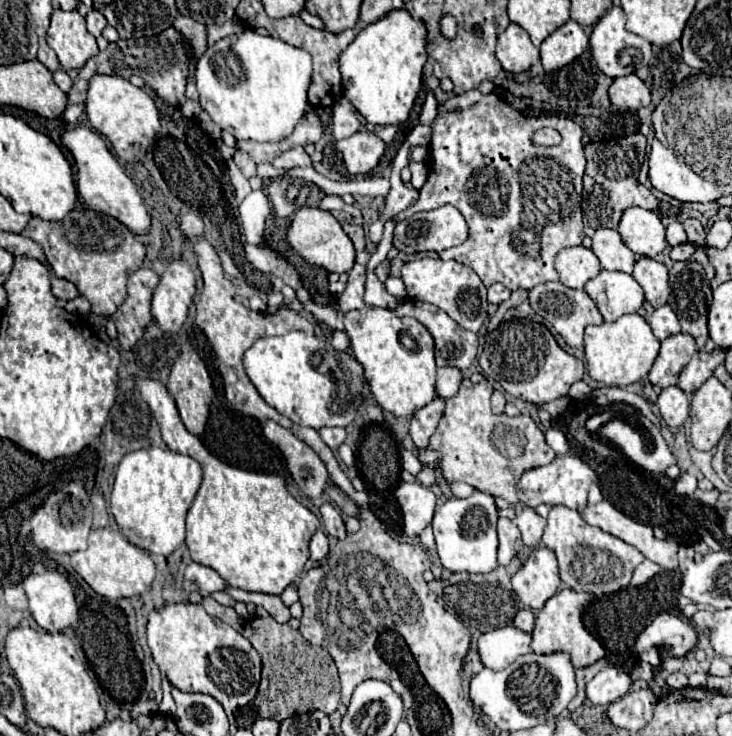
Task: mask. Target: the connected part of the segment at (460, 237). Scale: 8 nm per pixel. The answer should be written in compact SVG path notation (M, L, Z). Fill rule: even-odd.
M449 204L429 210L429 212L417 212L407 220L401 220L395 226L395 238L393 246L397 246L405 254L415 254L415 252L441 252L451 246L459 246L467 240L469 228L461 212Z

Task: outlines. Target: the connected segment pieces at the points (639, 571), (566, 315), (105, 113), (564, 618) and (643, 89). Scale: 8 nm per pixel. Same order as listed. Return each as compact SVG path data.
M643 560L643 562L635 568L635 572L633 572L633 578L631 578L629 586L641 586L641 584L645 584L645 582L647 582L647 580L651 580L659 570L661 570L661 568L659 568L655 562Z
M545 282L545 284L537 284L531 292L529 292L529 302L531 308L543 316L545 320L549 320L555 330L561 334L561 338L565 340L567 346L571 348L581 348L583 346L583 330L589 324L601 324L603 316L597 310L595 302L591 300L591 296L585 290L573 290L567 288L563 282Z
M95 74L89 82L85 106L87 106L87 118L89 118L91 128L111 142L117 158L123 162L133 160L135 142L141 146L141 150L147 150L147 146L155 140L157 132L161 130L159 112L153 98L145 94L141 88L133 86L129 80L119 78L119 76Z
M565 588L565 590L557 592L555 596L551 596L545 602L545 606L539 610L537 620L535 620L533 642L531 642L533 652L551 654L553 650L565 650L565 652L571 654L575 668L589 666L589 664L597 662L599 658L603 658L605 648L601 646L601 642L583 624L583 612L591 602L593 602L593 594L577 592L573 588Z
M629 74L629 76L617 78L611 84L609 100L613 106L619 106L619 108L639 110L651 102L651 94L641 78L637 78L635 74Z

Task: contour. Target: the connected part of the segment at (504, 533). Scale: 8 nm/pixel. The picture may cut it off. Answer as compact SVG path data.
M498 517L497 533L499 540L497 562L499 566L507 566L511 558L515 558L517 552L523 548L521 534L517 526L513 526L513 522L505 517Z

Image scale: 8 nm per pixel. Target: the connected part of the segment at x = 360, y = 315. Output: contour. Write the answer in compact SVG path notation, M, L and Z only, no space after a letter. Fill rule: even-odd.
M363 306L343 318L345 332L351 338L351 350L363 364L365 378L377 404L397 417L410 417L427 406L435 396L435 346L429 330L415 318L399 318L393 310Z

